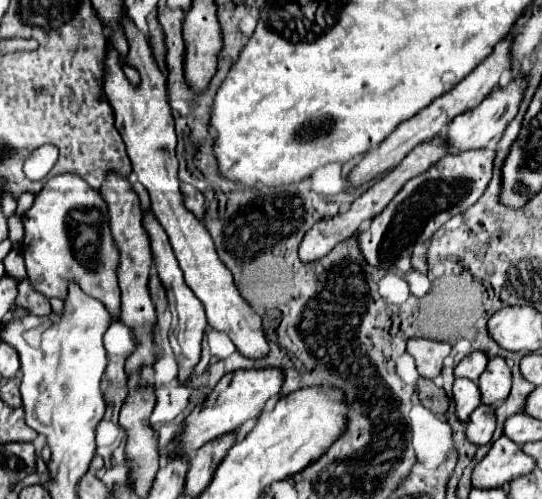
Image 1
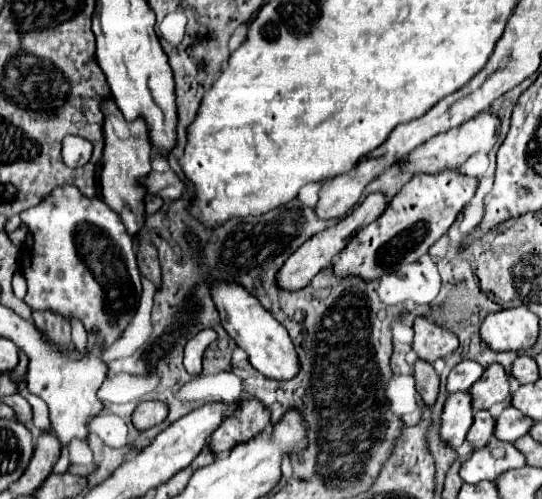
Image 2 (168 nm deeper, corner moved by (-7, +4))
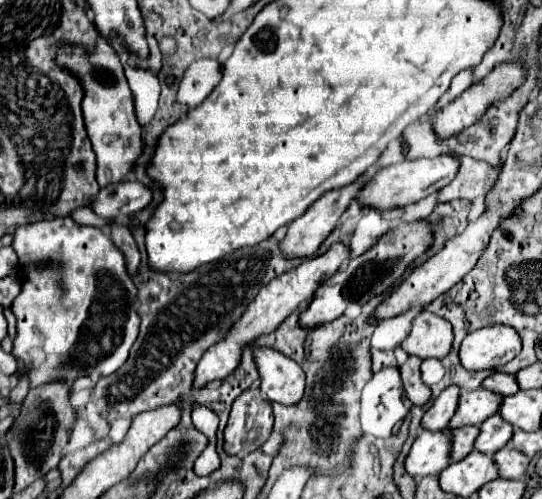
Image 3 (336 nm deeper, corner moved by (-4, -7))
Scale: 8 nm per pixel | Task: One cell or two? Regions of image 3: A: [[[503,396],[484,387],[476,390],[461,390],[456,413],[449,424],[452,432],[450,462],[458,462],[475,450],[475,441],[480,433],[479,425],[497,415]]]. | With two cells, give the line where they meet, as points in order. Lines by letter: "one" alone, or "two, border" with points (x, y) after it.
A: two, border (478, 426), (465, 425), (451, 429)

